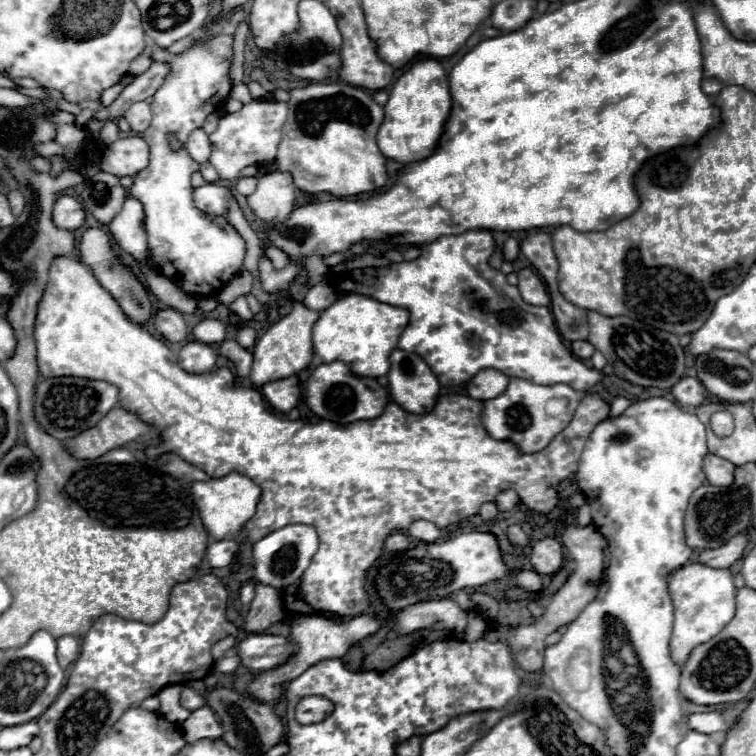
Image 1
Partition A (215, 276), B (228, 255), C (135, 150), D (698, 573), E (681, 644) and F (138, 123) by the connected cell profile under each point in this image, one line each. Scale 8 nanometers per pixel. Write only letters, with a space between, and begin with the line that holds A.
A B
C
D E
F

